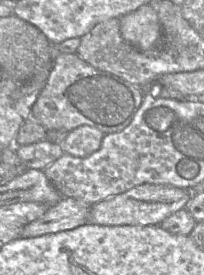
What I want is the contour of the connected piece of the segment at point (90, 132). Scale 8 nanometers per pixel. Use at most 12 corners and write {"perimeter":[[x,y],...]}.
{"perimeter":[[82,125],[60,145],[64,153],[87,157],[100,148],[104,135]]}

